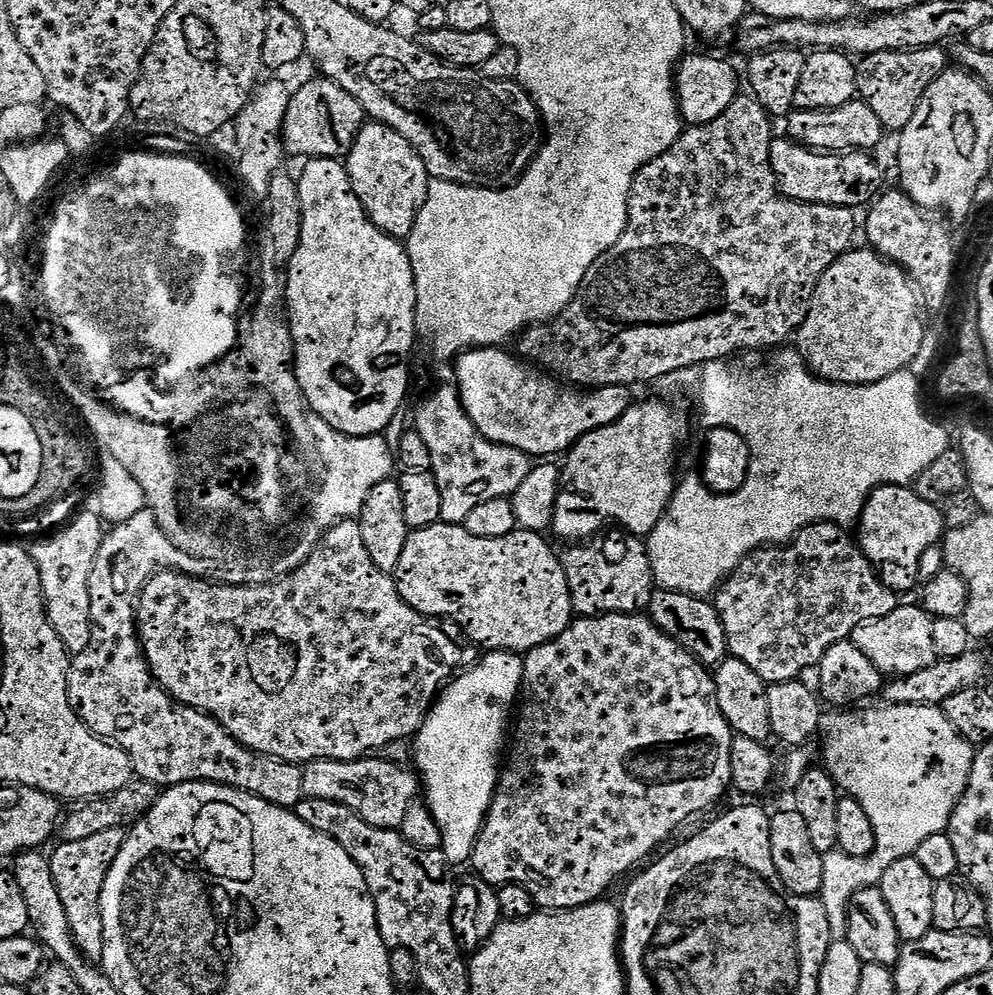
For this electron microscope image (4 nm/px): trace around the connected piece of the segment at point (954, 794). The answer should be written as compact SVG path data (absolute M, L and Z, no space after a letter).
M888 704L883 706L877 712L872 712L869 716L863 716L860 712L852 712L856 710L836 710L833 716L825 715L822 720L822 737L824 736L824 752L822 748L822 764L826 769L837 788L843 795L854 798L858 802L858 806L862 806L862 810L866 810L866 815L870 817L870 823L874 825L874 834L876 835L876 848L872 851L871 856L867 856L865 860L851 861L852 873L849 874L848 880L852 884L848 884L845 888L832 888L826 886L820 891L819 900L824 904L826 910L826 918L830 918L830 934L833 940L847 940L848 938L848 907L854 898L857 886L866 888L877 887L882 878L882 874L886 874L886 870L890 870L890 866L894 862L898 862L907 856L915 856L918 846L922 846L922 842L926 842L926 838L934 838L934 834L948 831L948 823L952 817L952 811L958 806L958 802L962 798L964 792L968 788L968 779L972 770L972 760L974 757L973 745L968 743L966 738L962 738L958 734L958 730L954 730L954 726L950 726L950 722L946 718L943 707L931 708L930 706L914 706L913 704Z

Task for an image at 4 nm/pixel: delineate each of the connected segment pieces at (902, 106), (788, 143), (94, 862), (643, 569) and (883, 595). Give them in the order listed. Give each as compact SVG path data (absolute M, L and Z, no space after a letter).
M937 46L915 48L905 52L879 52L863 57L856 64L856 91L859 99L863 100L866 106L870 106L870 110L884 127L885 133L899 134L906 126L910 126L910 118L914 118L914 110L918 110L918 102L922 102L929 86L949 67L948 56L943 52L944 50L943 47Z
M787 138L773 139L770 146L770 166L783 196L803 204L838 206L853 210L871 205L872 201L881 195L880 183L884 176L872 158L866 152L811 152Z
M125 829L101 830L93 834L91 838L78 838L78 842L64 840L56 848L56 853L51 853L52 873L54 874L54 886L58 886L58 894L62 898L62 906L66 910L66 919L70 921L70 930L74 942L79 946L80 953L90 961L100 962L104 959L104 927L100 917L100 899L106 882L106 874L110 874L110 866L114 866L114 858L124 845Z
M629 539L628 553L621 560L611 560L604 552L588 546L572 546L568 553L563 553L562 563L566 570L566 582L570 586L570 602L573 613L577 617L604 616L608 612L643 613L648 607L654 591L652 563L648 557L648 549L639 539Z
M827 522L823 524L808 524L793 540L788 541L783 546L765 546L759 548L756 552L751 552L728 576L727 580L723 581L720 587L716 589L714 603L718 614L722 618L722 626L726 630L726 642L728 643L729 653L735 659L746 662L746 666L750 666L750 670L754 670L754 674L758 674L758 678L762 678L765 684L777 684L778 682L800 678L804 670L815 668L819 665L821 658L826 654L826 650L830 650L830 646L840 644L843 640L849 639L854 629L862 626L862 622L866 622L870 618L886 618L886 614L890 614L898 607L897 593L891 592L881 582L880 576L870 562L870 558L866 558L866 554L860 549L859 543L853 537L851 540L844 532L847 531L838 524Z

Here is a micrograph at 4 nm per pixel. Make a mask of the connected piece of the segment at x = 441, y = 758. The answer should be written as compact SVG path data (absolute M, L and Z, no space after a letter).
M489 651L469 672L459 676L460 673L436 697L436 703L432 705L424 718L424 724L414 737L414 764L426 796L428 792L428 808L440 827L442 851L452 866L467 865L471 861L476 839L484 828L484 820L488 817L496 786L500 783L502 753L510 732L510 721L524 687L524 661L515 652Z

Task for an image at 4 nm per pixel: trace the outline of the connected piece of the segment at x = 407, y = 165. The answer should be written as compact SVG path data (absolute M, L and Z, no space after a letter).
M368 122L361 128L354 146L348 152L346 167L348 181L352 183L354 194L358 198L358 202L362 202L372 224L382 229L387 236L407 238L414 230L414 222L426 202L430 179L424 159L417 154L414 146L410 146L410 142L406 142L406 138L402 138L402 134L398 134L390 126Z

